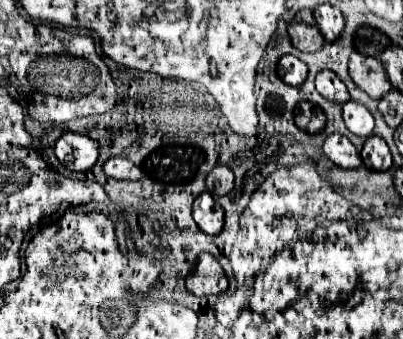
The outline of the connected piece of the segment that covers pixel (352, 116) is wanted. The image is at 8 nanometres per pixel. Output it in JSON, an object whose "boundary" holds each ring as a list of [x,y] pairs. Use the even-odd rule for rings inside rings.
{"boundary":[[[347,101],[343,105],[343,121],[347,129],[359,137],[369,137],[373,133],[373,115],[357,101]]]}

